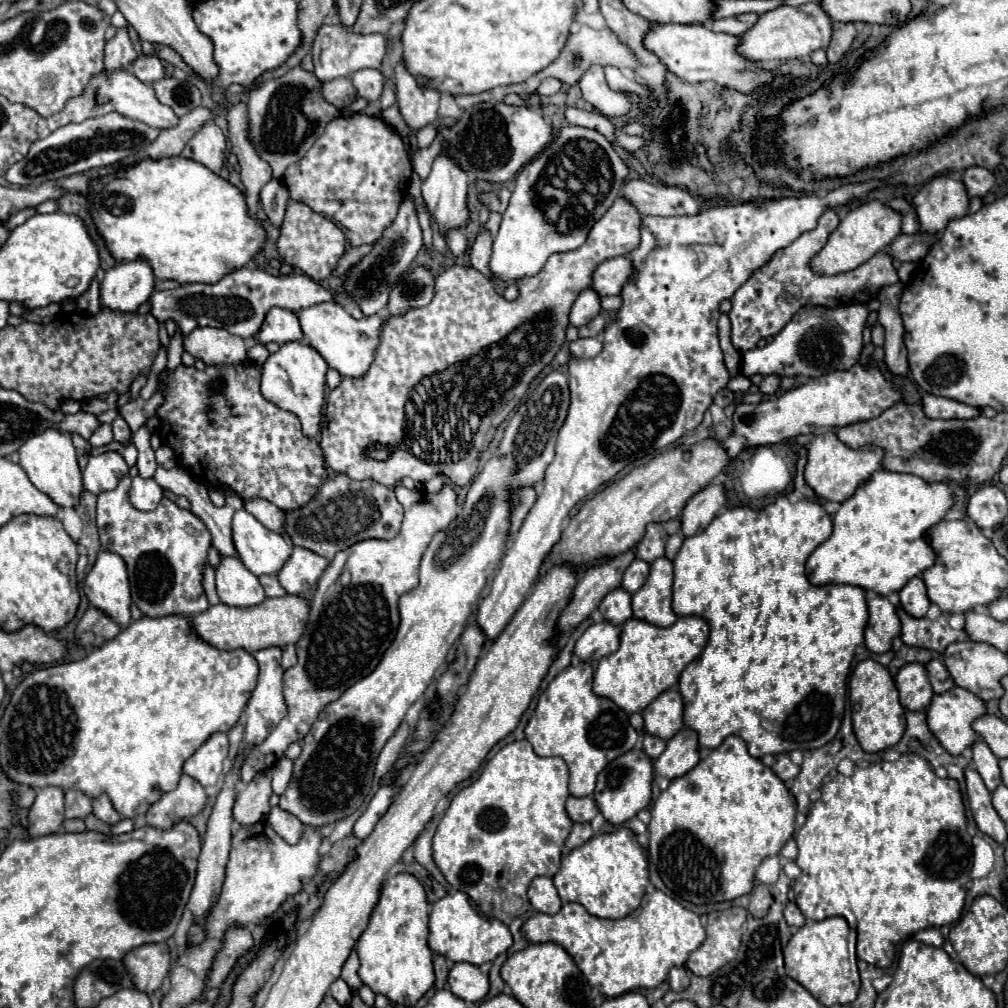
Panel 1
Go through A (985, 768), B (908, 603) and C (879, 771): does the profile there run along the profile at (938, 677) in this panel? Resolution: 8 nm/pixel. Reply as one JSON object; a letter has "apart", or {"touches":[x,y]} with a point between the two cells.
{"A":"apart","B":"apart","C":"apart"}

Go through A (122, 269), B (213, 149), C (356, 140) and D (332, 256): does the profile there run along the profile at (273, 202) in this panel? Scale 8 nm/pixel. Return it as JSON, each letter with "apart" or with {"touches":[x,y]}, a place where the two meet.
{"A":"apart","B":"apart","C":{"touches":[287,188]},"D":{"touches":[284,213]}}

